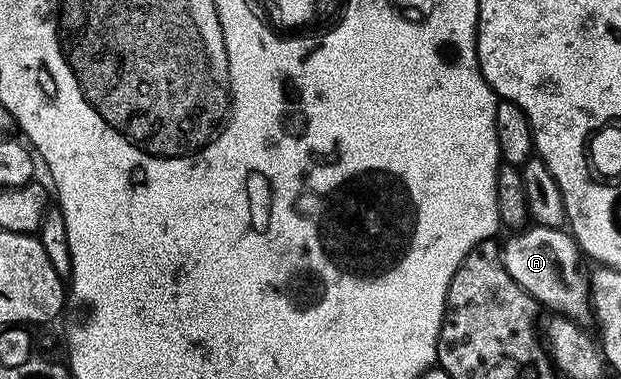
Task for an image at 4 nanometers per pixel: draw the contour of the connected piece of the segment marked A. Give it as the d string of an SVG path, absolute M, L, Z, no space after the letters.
M536 224L508 235L511 236L502 242L500 255L513 281L534 297L542 308L553 309L552 312L578 323L588 322L593 313L590 307L590 278L581 267L581 252L574 236L562 228Z

